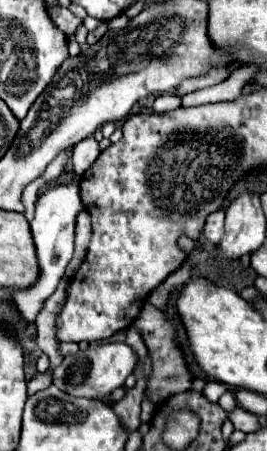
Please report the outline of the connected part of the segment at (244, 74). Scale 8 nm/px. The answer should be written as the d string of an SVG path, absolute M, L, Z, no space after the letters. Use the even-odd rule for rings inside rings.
M250 67L248 69L238 69L234 75L230 75L226 81L208 87L208 89L200 89L194 91L190 95L182 97L182 105L184 107L196 107L202 103L214 103L214 101L230 101L242 95L242 87L246 85L250 77Z

